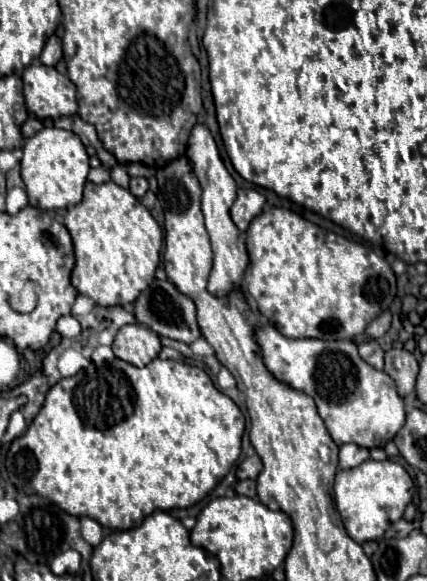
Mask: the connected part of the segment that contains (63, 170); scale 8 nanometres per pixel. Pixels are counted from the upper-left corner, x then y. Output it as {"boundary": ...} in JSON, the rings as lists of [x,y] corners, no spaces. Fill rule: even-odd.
{"boundary":[[[45,127],[33,137],[25,139],[21,177],[29,195],[29,205],[41,209],[63,209],[77,205],[83,197],[87,173],[89,173],[89,155],[81,139],[73,131]]]}

